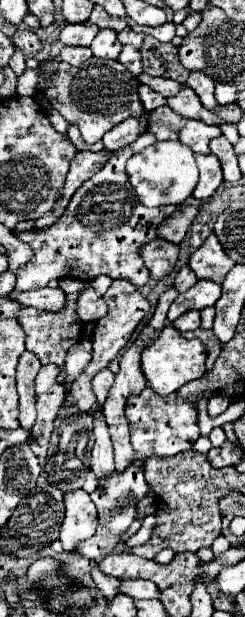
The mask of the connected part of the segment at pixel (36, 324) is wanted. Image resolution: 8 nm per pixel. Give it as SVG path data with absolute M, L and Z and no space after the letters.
M66 277L66 279L60 279L58 287L66 293L66 307L64 309L60 309L60 311L38 311L34 307L22 305L22 311L18 315L18 323L22 325L22 329L26 333L26 349L32 351L40 359L42 365L50 365L50 363L56 365L60 369L56 381L60 385L64 385L66 383L66 373L62 373L64 371L64 357L66 357L68 349L80 341L80 335L82 335L82 319L76 313L76 301L78 301L78 295L86 289L86 283L82 283L80 279Z

